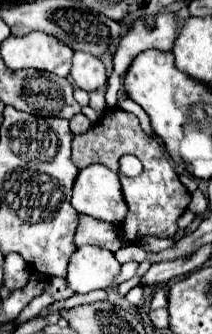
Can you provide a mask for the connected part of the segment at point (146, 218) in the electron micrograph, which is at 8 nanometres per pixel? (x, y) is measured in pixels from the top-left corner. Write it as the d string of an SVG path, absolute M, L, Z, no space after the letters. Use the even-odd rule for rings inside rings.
M111 108L107 110L107 114L85 134L79 134L79 136L73 136L73 144L71 144L71 160L75 164L105 164L109 170L117 172L117 162L123 154L135 154L141 162L143 162L143 172L137 176L137 178L125 178L121 176L119 182L121 182L121 190L123 190L123 196L125 196L125 202L127 202L127 218L121 222L121 240L125 244L139 244L141 240L149 238L149 236L155 236L155 238L175 238L177 234L177 220L179 216L187 210L189 202L191 202L191 194L189 190L179 182L179 176L175 174L173 166L165 160L165 154L159 146L157 140L149 138L141 126L139 126L139 118L131 112L125 112L121 108Z

